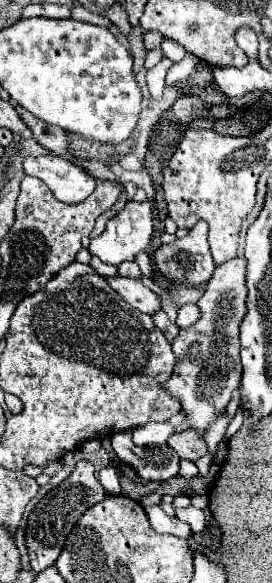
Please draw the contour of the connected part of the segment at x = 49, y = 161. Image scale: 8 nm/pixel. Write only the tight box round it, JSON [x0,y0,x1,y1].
[23,156,99,204]

